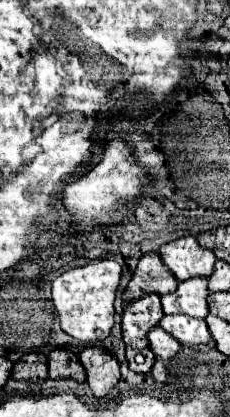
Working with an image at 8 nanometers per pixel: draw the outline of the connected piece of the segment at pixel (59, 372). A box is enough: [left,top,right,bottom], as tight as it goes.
[49,349,85,381]

